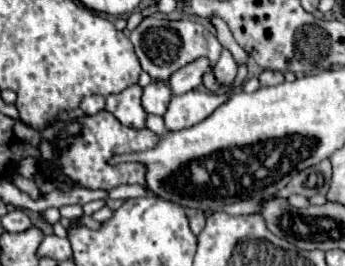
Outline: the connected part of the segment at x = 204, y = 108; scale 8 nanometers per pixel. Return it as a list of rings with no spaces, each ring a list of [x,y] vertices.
[[[188,91],[184,95],[174,95],[170,107],[164,115],[168,131],[180,131],[204,121],[220,103],[226,101],[224,95],[206,93],[206,91]]]

